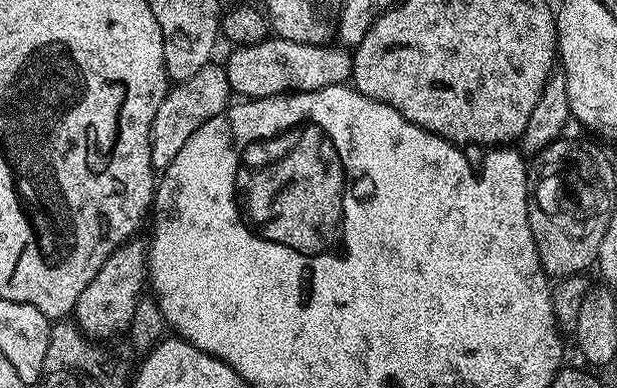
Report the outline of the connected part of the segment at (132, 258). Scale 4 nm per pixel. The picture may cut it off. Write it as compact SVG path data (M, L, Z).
M131 239L125 241L120 247L116 247L116 251L112 251L112 255L108 255L108 259L104 263L104 267L100 267L100 271L96 271L96 279L92 279L92 283L88 283L88 287L84 287L84 291L80 291L80 299L74 304L72 314L73 320L79 329L91 339L106 339L102 337L110 337L113 333L129 330L130 320L136 311L136 307L140 303L138 292L141 291L142 285L147 284L148 274L146 271L146 250L148 248L145 240Z

